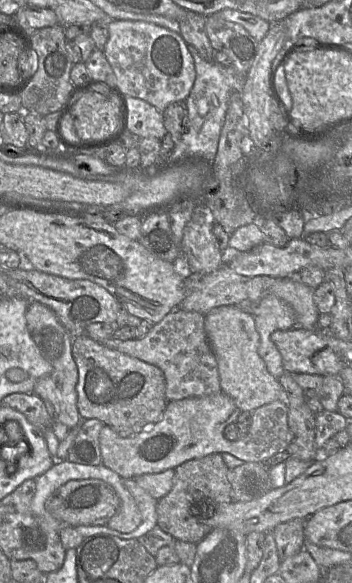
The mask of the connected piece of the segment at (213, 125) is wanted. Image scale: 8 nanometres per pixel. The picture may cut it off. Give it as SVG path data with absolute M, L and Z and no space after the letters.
M187 43L187 48L193 58L196 77L191 92L185 100L188 129L175 145L171 157L199 154L213 161L217 152L230 94L233 90L243 89L245 76L237 75L234 72L231 61L230 66L222 66L215 61L207 61L202 58L193 45Z

